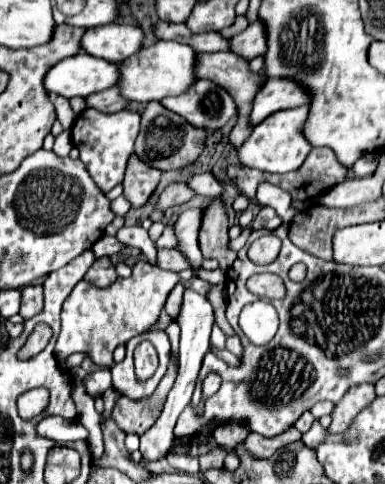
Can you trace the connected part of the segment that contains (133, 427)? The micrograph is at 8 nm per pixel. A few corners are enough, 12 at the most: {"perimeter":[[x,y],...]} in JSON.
{"perimeter":[[171,361],[151,399],[119,397],[113,419],[125,433],[143,435],[161,415],[175,383]]}

